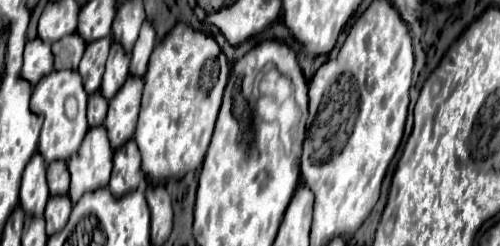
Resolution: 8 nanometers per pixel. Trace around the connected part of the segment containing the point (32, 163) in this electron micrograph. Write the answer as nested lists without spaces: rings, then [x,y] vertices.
[[[35,153],[29,159],[29,165],[25,167],[23,181],[21,181],[21,193],[19,193],[19,205],[25,213],[31,213],[35,217],[41,217],[45,211],[45,203],[49,199],[49,187],[45,181],[47,163],[43,161],[41,153]]]

